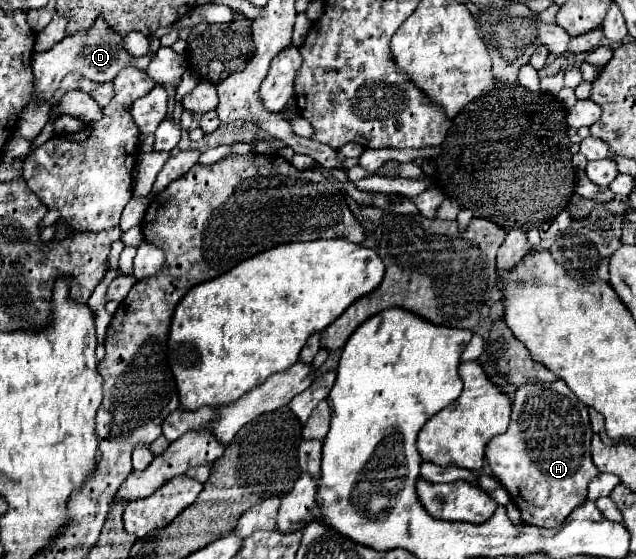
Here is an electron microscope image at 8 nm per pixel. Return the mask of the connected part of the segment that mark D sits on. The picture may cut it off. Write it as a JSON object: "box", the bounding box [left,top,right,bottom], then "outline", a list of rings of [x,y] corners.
{"box":[33,18,149,98],"outline":[[[97,18],[93,26],[85,30],[85,34],[65,34],[65,38],[59,40],[53,48],[33,58],[33,76],[35,76],[35,86],[39,90],[39,96],[49,98],[57,90],[63,76],[67,76],[69,72],[79,72],[93,82],[113,82],[115,74],[119,74],[123,68],[133,66],[139,70],[147,70],[149,58],[147,56],[135,58],[123,48],[123,42],[125,42],[125,36],[113,34],[113,30],[109,30],[109,26],[105,26],[101,18]]]}

